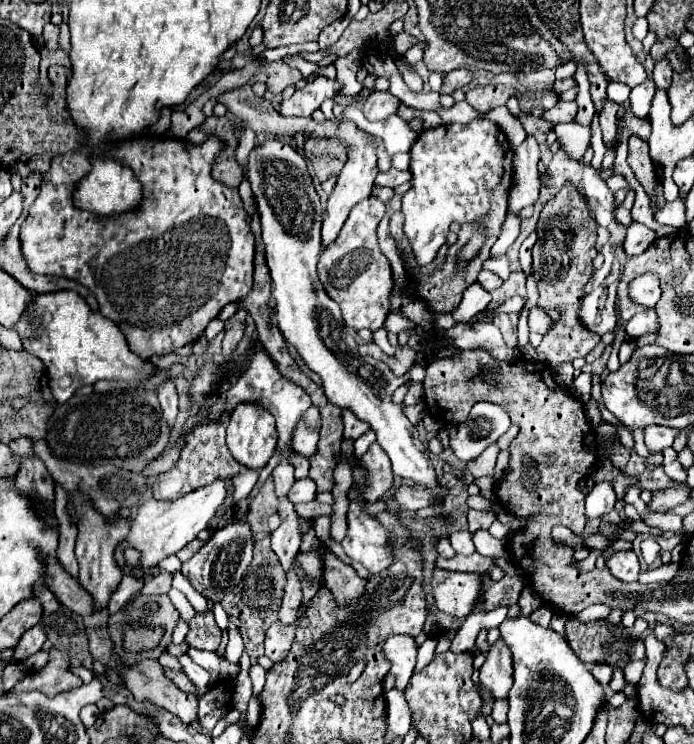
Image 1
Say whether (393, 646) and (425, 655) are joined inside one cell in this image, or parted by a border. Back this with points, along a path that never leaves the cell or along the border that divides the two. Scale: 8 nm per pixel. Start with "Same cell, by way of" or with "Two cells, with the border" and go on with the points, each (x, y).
Two cells, with the border (415, 674), (414, 668), (416, 666), (418, 648)

